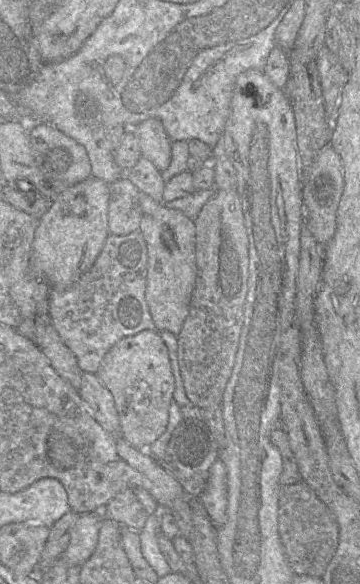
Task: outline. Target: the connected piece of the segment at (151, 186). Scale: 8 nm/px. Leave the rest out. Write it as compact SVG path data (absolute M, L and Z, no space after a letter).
M141 157L138 163L125 177L143 194L151 197L158 203L164 203L163 191L165 182L161 172L148 159Z

